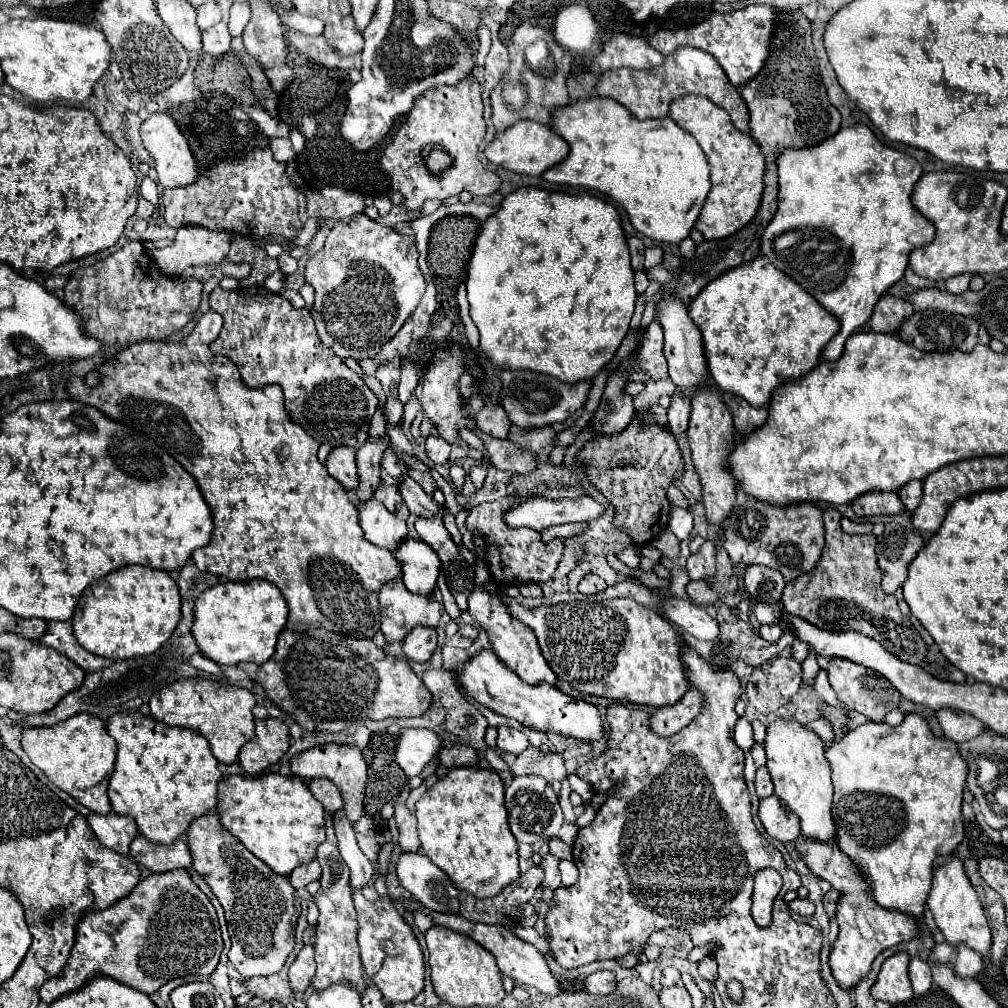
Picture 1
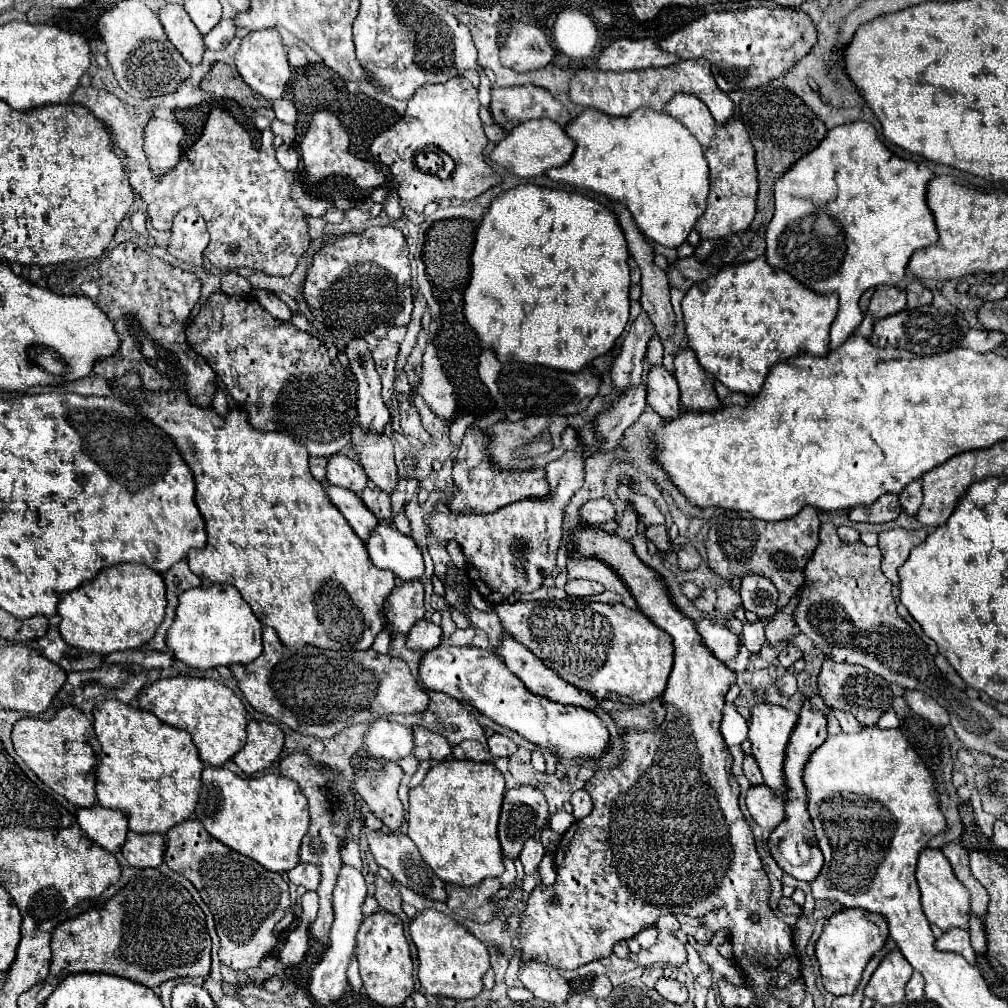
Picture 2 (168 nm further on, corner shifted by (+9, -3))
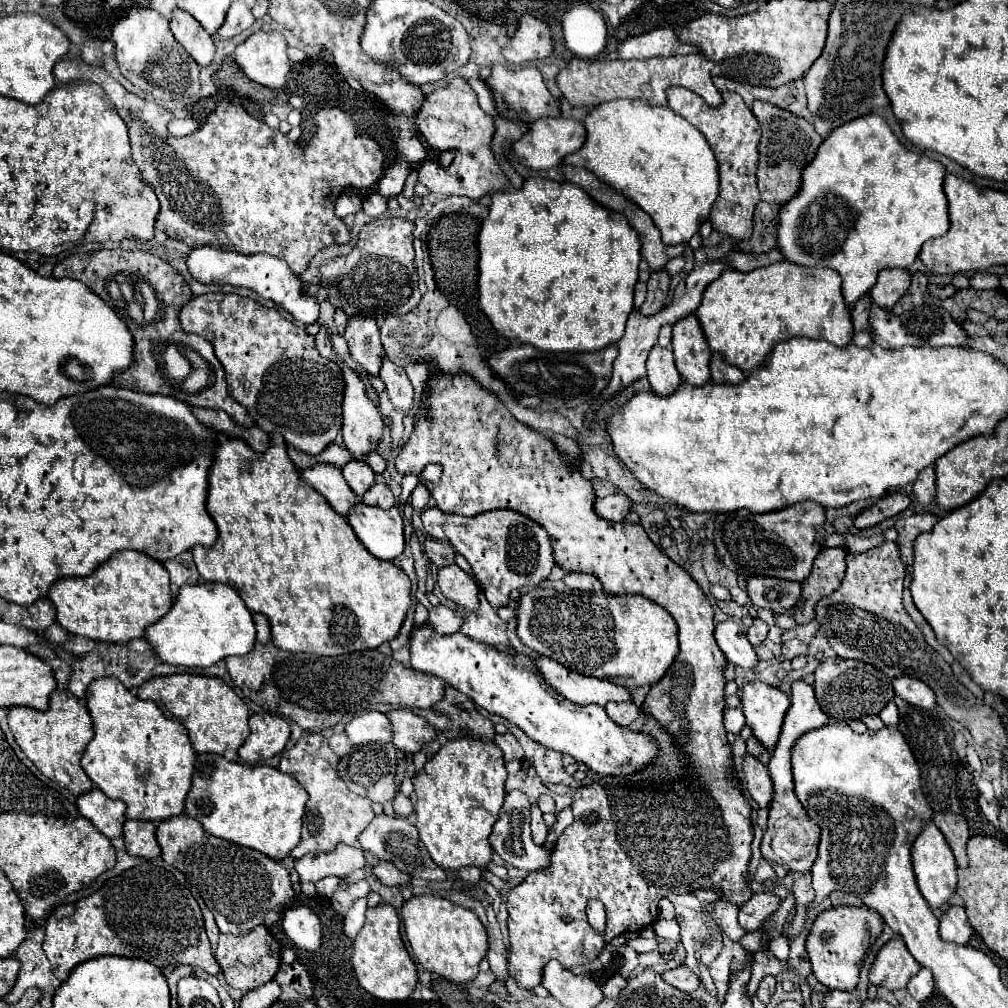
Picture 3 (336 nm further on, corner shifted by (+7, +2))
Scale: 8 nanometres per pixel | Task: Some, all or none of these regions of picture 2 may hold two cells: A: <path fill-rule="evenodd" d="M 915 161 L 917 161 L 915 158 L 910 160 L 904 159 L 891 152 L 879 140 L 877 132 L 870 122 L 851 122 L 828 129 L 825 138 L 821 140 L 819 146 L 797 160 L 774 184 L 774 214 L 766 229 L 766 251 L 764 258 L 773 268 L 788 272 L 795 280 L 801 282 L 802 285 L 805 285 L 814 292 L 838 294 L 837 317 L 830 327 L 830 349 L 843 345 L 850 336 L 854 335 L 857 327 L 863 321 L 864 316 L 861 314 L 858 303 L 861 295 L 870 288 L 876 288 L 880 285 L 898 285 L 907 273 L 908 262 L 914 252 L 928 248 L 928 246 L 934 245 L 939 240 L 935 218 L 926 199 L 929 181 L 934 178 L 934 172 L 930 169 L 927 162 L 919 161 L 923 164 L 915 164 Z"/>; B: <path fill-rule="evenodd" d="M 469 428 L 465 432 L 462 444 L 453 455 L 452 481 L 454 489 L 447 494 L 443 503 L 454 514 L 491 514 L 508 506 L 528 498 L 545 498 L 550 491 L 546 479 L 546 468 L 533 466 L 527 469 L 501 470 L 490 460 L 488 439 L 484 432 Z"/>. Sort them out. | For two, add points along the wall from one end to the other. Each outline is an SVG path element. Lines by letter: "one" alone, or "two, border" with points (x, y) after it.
A: one
B: one

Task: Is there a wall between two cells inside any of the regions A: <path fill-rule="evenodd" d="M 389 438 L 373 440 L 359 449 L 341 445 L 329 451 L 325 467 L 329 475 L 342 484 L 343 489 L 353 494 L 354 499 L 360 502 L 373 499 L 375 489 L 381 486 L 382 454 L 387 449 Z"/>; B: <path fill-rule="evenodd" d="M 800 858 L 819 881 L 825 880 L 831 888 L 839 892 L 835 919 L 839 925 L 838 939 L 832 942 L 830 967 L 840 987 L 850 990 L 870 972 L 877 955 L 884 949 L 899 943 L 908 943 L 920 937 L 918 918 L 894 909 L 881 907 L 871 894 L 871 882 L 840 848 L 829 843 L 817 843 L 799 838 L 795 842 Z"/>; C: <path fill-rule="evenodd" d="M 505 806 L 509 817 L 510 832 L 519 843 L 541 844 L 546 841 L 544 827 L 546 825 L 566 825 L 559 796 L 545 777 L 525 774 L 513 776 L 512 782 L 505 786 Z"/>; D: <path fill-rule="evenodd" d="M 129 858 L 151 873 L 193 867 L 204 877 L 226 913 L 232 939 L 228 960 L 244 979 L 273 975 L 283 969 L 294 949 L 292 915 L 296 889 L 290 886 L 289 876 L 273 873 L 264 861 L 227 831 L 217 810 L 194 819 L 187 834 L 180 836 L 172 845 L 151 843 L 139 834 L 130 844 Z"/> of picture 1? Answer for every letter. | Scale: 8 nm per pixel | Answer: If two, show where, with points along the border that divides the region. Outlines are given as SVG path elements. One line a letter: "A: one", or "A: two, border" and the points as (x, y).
A: two, border (357, 449), (354, 462), (358, 482), (353, 493)
B: one
C: one
D: two, border (186, 835), (186, 842), (193, 866)

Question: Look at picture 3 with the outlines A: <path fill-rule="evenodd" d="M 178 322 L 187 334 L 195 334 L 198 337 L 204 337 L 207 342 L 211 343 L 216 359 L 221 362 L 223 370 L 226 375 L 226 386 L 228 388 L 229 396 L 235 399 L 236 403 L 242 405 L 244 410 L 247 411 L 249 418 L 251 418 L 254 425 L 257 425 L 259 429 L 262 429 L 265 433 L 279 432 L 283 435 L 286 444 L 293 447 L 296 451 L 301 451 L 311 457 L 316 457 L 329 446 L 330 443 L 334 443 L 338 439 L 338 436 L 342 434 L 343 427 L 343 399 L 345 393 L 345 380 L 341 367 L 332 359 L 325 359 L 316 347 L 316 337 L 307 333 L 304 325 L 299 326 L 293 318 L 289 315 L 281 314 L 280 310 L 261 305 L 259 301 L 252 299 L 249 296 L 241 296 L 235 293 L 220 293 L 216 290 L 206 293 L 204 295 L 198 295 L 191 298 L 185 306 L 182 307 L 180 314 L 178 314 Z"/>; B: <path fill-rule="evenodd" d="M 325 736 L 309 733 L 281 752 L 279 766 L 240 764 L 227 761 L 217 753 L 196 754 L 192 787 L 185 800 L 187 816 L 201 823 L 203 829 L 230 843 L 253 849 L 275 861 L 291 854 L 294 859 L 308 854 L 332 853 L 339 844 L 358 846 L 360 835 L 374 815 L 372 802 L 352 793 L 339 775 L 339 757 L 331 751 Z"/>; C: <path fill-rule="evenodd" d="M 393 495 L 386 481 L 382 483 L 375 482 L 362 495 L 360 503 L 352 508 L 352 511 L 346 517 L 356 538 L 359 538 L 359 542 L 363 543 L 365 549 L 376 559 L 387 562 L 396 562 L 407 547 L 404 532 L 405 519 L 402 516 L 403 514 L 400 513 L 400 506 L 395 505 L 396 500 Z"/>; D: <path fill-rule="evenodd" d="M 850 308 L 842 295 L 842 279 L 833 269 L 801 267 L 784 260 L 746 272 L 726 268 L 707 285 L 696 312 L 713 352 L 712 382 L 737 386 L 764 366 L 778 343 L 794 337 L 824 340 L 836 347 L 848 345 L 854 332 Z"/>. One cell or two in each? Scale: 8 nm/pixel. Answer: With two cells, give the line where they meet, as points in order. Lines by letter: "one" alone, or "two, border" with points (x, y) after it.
A: one
B: two, border (277, 768), (289, 773), (307, 793), (299, 839), (290, 850), (290, 853)
C: two, border (360, 502), (385, 509), (395, 505)
D: two, border (713, 353), (717, 353), (725, 361), (736, 366), (746, 374)

